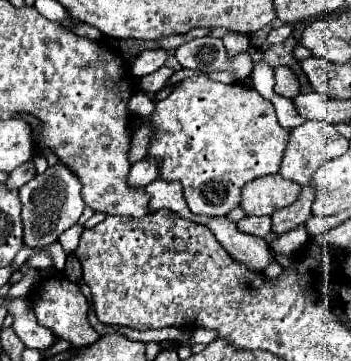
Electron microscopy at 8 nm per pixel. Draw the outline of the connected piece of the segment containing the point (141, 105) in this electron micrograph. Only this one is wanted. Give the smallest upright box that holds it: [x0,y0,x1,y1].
[129,94,155,118]

